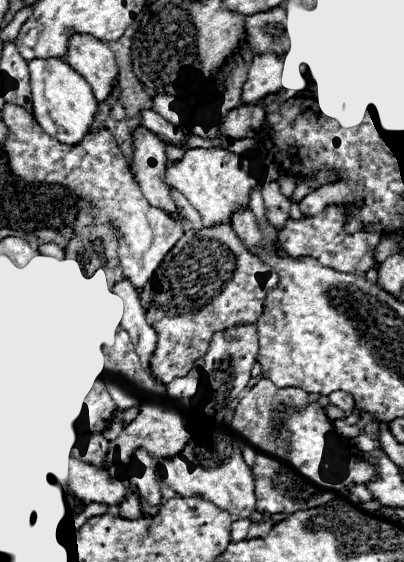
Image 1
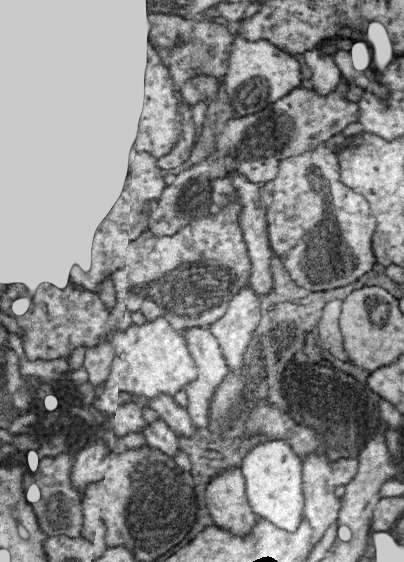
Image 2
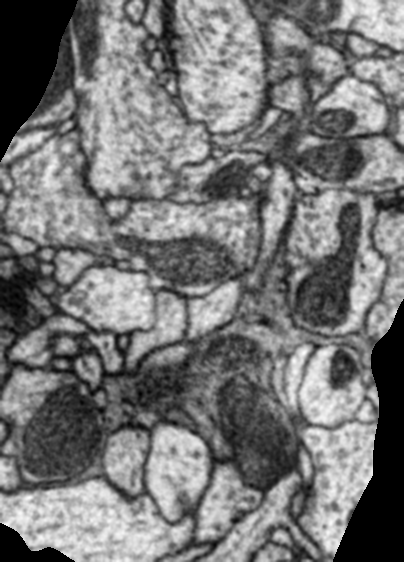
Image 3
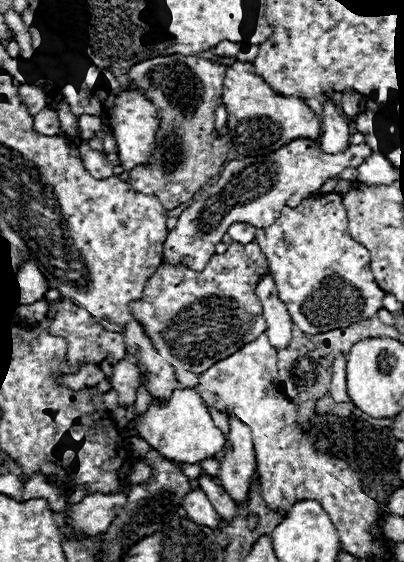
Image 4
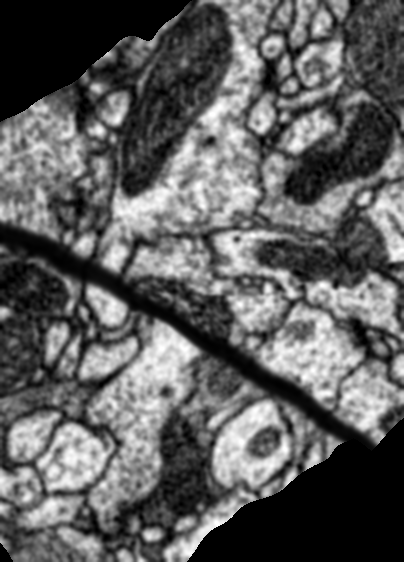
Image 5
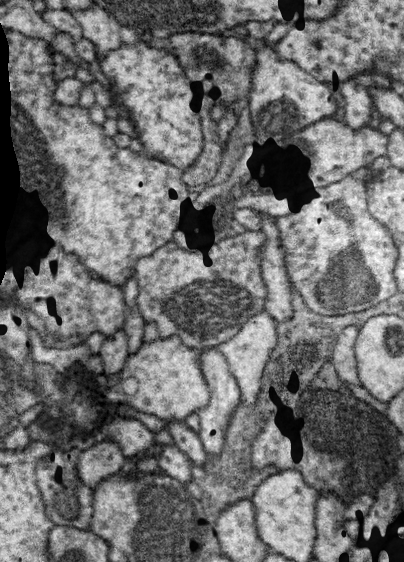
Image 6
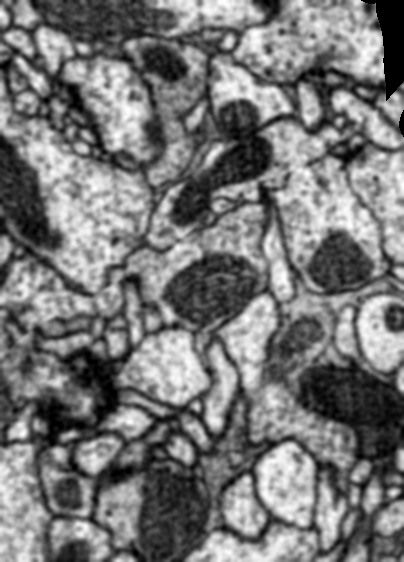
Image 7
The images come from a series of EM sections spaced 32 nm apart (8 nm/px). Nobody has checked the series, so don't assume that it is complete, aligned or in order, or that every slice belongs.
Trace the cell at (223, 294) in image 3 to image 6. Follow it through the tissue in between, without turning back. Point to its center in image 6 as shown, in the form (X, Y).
(248, 354)

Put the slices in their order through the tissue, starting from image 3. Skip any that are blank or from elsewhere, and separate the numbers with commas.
3, 2, 6, 7, 1, 4, 5

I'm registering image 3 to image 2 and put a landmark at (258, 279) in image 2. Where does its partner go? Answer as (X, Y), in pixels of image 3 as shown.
(253, 279)

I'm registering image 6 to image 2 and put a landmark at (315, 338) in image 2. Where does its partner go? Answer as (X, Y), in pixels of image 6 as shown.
(330, 362)

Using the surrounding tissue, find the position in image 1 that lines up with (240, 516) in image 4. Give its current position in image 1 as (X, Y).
(129, 110)

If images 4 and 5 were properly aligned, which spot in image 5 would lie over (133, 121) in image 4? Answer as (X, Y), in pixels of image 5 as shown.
(316, 123)

